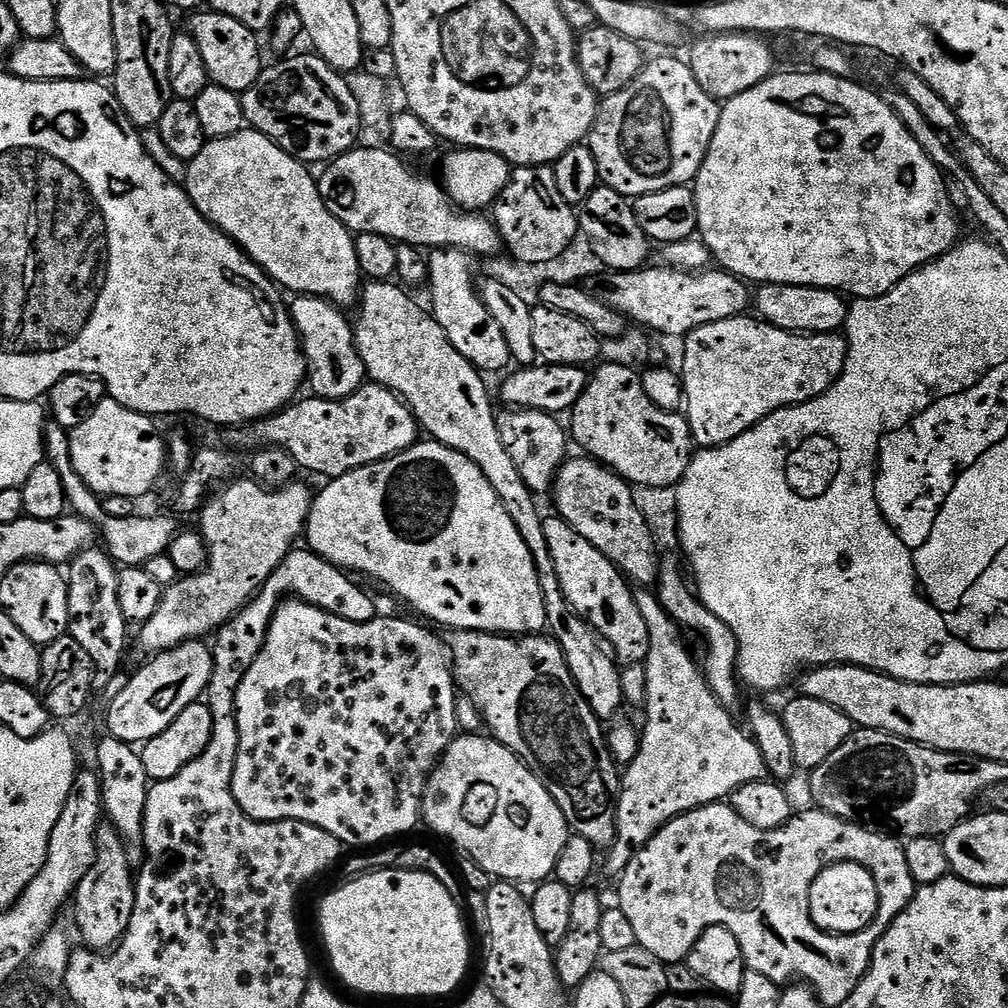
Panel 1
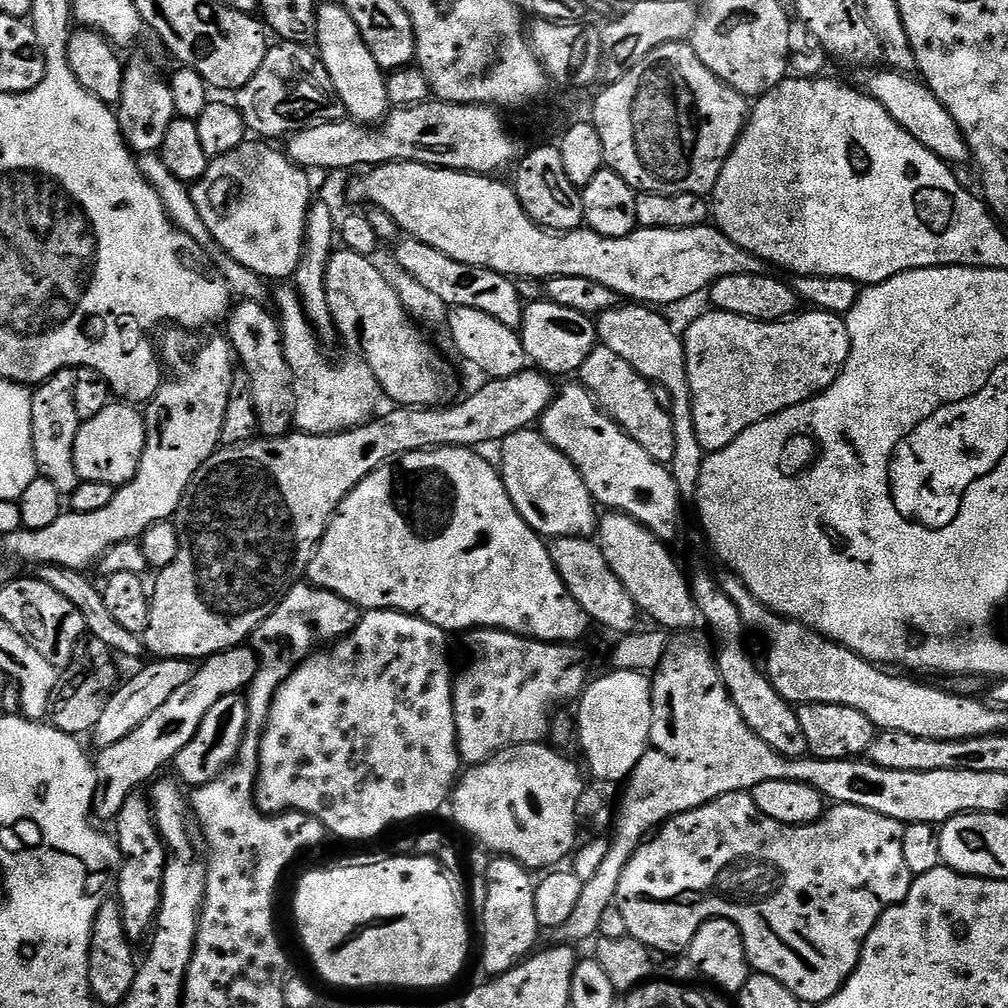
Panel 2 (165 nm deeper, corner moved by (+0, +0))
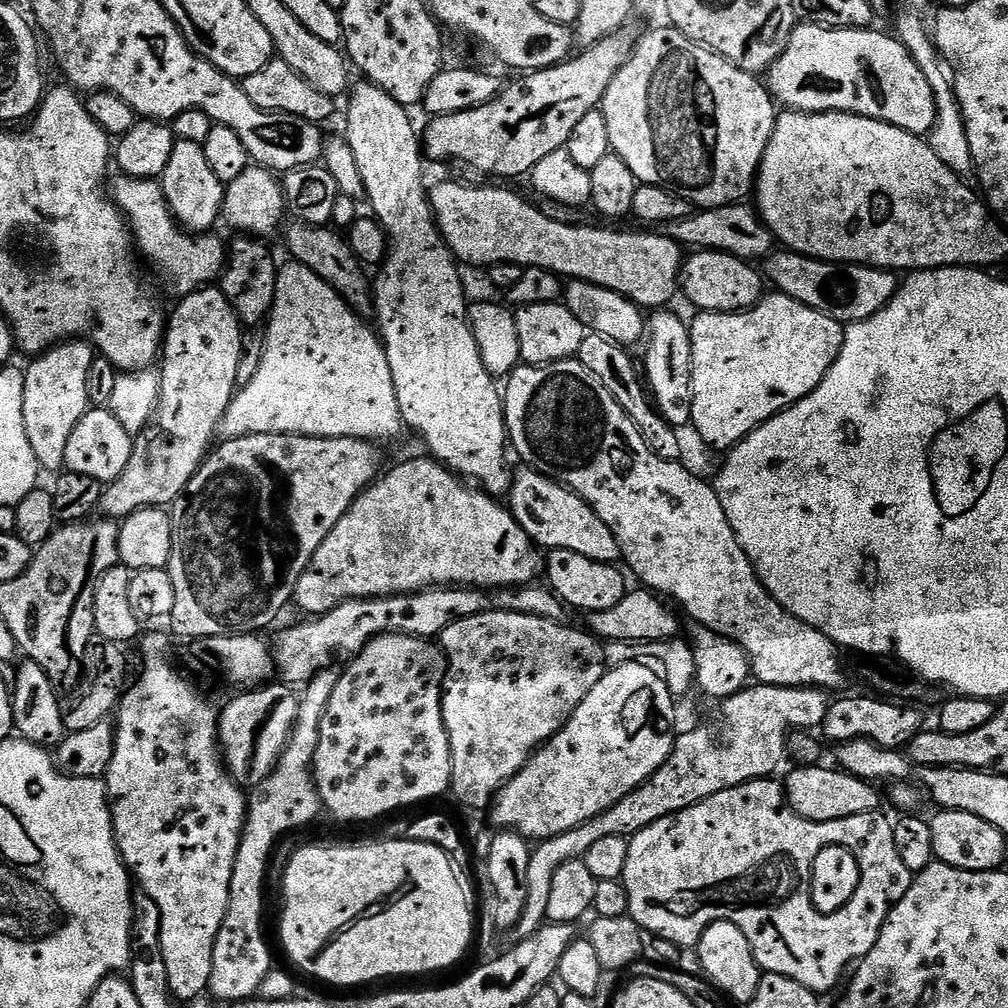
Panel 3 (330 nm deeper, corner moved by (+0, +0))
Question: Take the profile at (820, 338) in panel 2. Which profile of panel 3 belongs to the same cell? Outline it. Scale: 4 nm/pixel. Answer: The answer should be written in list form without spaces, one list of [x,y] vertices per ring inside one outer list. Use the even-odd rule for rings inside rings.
[[[769,291],[757,304],[743,312],[695,313],[692,320],[692,423],[708,448],[731,450],[745,440],[759,424],[806,398],[820,385],[834,366],[844,345],[845,325],[826,318],[810,306],[802,306],[785,292]]]

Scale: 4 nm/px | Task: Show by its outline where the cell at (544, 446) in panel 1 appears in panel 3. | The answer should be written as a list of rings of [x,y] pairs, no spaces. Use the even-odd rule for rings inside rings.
[[[527,466],[521,469],[520,473],[517,471],[512,477],[512,486],[506,493],[506,504],[533,545],[540,547],[541,544],[544,550],[574,550],[574,554],[582,554],[603,564],[616,564],[621,559],[614,534],[610,534],[606,522],[594,514],[594,510],[581,496],[541,472],[535,472]]]

